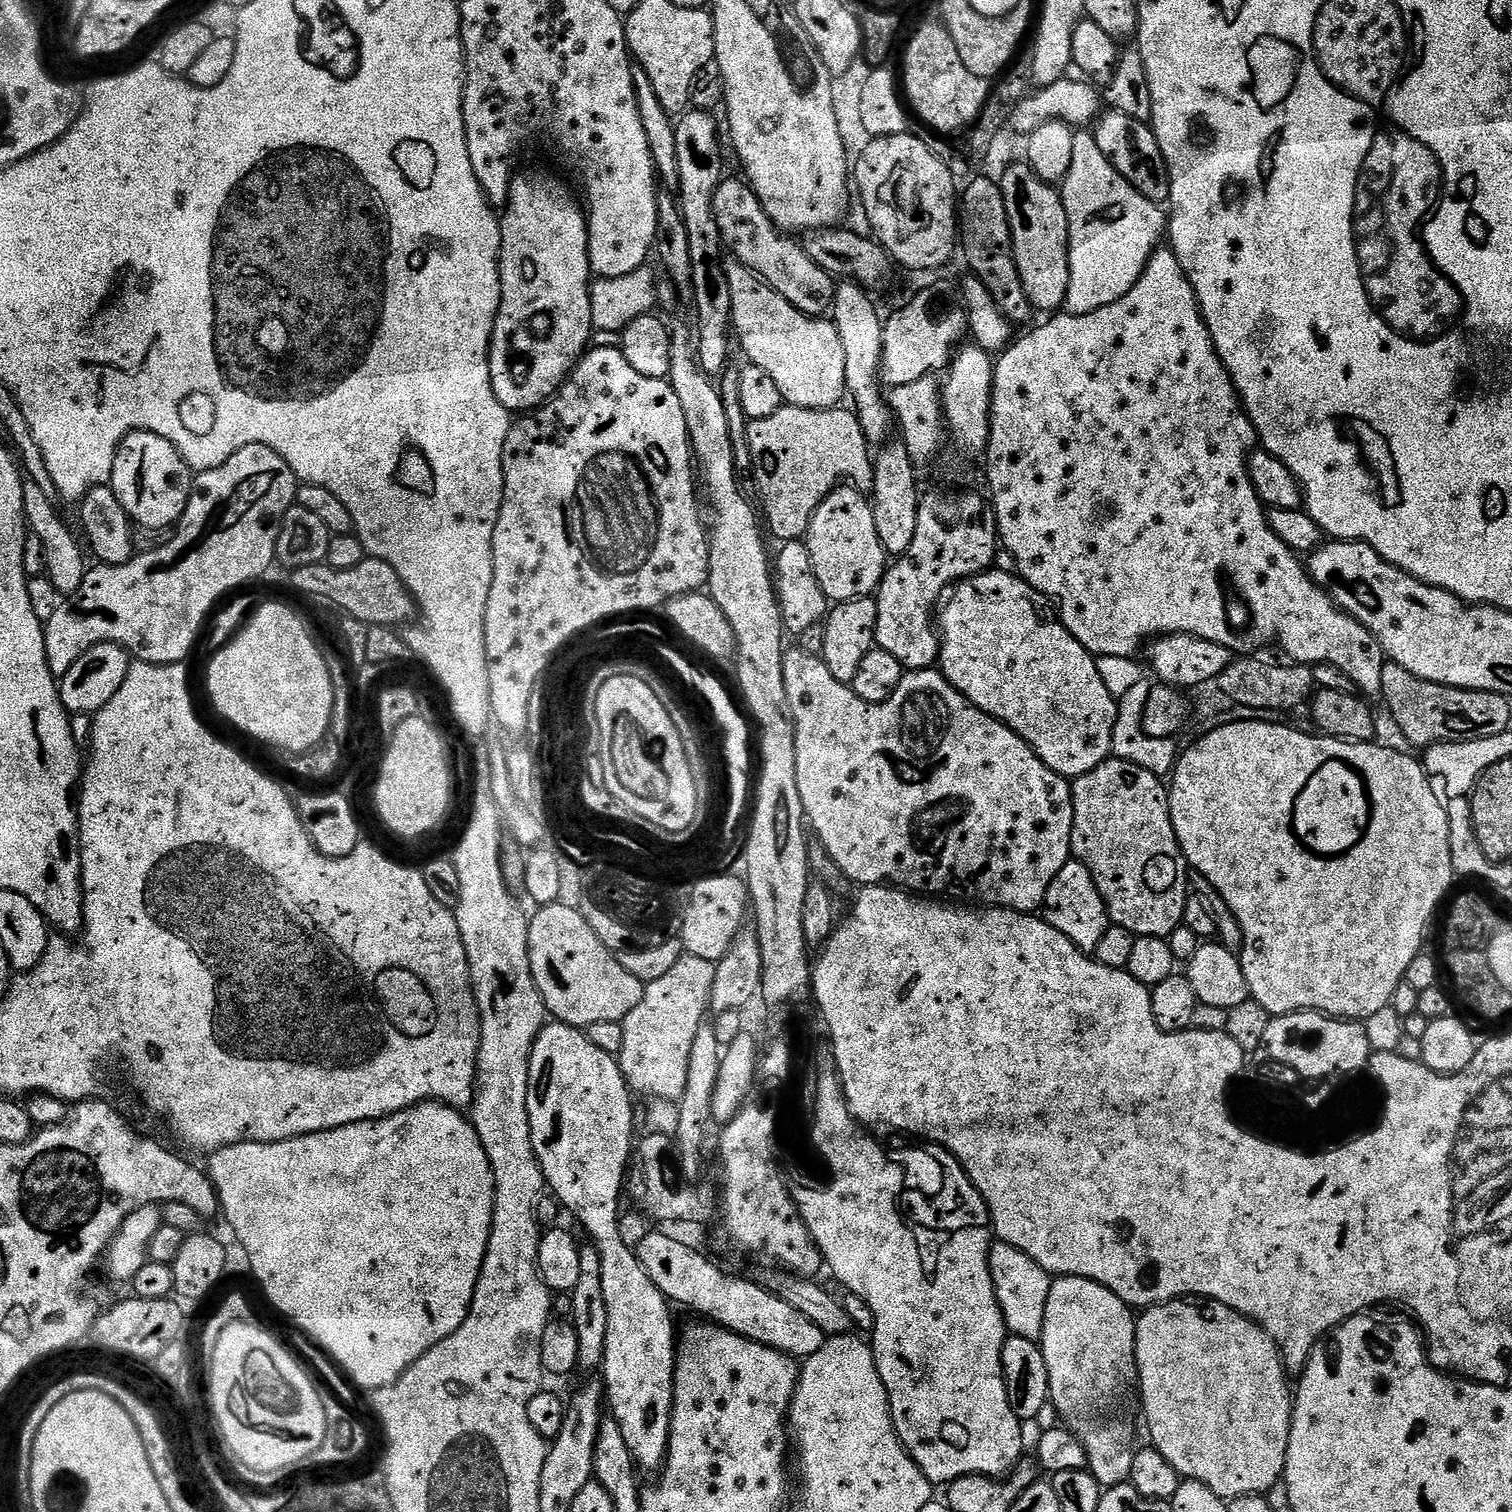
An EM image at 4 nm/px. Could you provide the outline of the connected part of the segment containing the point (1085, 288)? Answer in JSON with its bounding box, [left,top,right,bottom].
[1062,130,1166,316]

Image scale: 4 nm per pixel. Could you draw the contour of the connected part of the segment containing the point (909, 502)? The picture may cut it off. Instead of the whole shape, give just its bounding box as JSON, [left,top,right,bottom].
[870,438,922,558]

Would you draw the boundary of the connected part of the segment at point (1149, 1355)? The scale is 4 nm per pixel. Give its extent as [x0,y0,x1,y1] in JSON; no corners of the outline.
[1136,1298,1294,1502]

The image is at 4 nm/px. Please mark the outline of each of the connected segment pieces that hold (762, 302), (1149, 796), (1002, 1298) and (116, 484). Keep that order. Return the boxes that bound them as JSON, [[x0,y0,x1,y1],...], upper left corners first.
[[724,262,846,410],[1071,758,1190,936],[988,1242,1053,1341],[110,432,193,529]]

